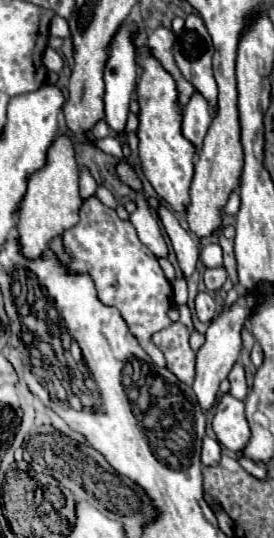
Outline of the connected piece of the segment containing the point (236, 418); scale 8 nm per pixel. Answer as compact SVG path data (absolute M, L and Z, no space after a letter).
M229 392L223 394L217 402L213 416L213 431L217 440L231 452L243 450L251 438L251 430L245 418L245 404Z

